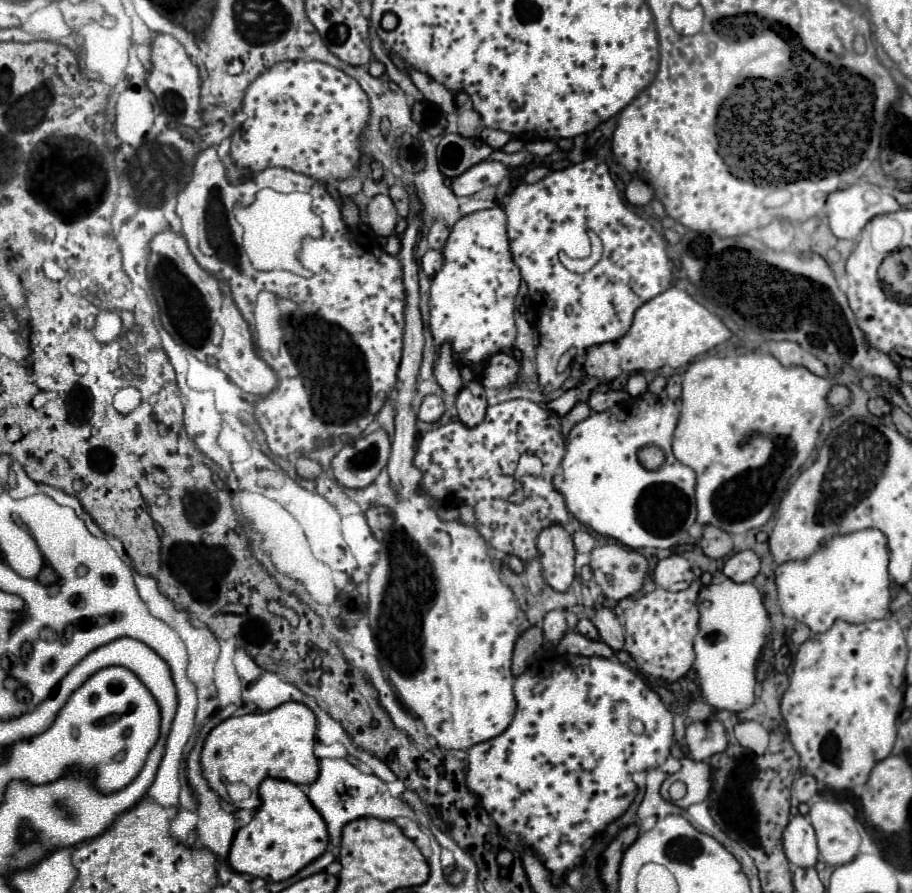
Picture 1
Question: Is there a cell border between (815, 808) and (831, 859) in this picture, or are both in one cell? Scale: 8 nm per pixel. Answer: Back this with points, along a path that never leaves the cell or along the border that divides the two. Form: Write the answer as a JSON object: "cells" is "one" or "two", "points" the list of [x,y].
{"cells":"one","points":[[830,858]]}

